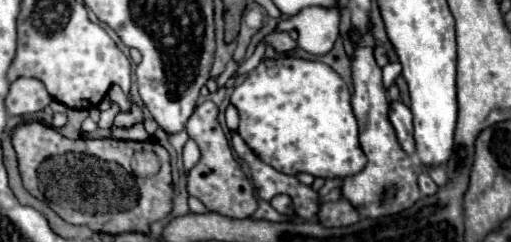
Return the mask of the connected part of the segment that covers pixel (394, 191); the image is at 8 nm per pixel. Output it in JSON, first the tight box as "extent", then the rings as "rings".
{"extent":[341,23,421,219],"rings":[[[369,23],[369,31],[363,33],[353,43],[353,57],[351,57],[351,79],[355,87],[351,105],[359,123],[359,143],[363,153],[367,155],[367,165],[359,173],[345,177],[341,185],[343,199],[347,199],[359,211],[359,215],[367,219],[395,215],[397,211],[413,207],[413,203],[421,199],[421,191],[417,187],[421,165],[417,163],[417,159],[413,159],[399,147],[395,131],[389,123],[389,101],[381,83],[381,67],[373,57],[375,45],[377,43]]]}

